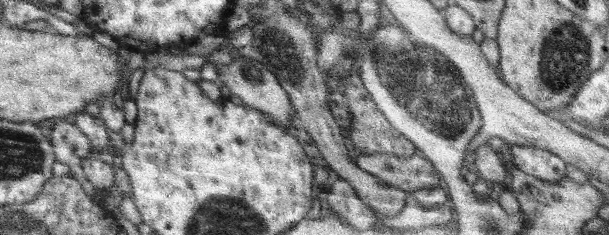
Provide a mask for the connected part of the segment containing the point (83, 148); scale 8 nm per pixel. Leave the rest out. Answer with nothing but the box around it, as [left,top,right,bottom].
[51,119,104,207]

